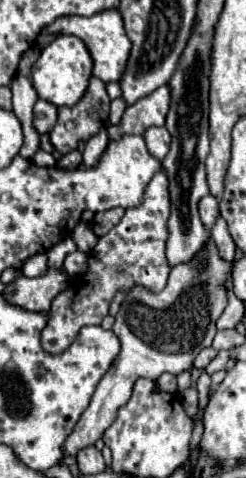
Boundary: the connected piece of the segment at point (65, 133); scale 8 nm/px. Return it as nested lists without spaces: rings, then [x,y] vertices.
[[[96,76],[90,78],[86,94],[74,106],[58,108],[58,122],[50,132],[50,142],[62,154],[68,154],[78,146],[80,140],[88,140],[102,126],[108,124],[110,98],[104,82]]]

